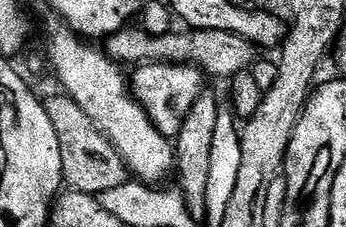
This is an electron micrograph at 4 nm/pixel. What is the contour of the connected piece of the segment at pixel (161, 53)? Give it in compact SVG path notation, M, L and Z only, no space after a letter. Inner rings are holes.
M119 28L105 45L105 52L113 61L120 64L154 64L156 62L174 62L198 66L204 75L230 80L237 74L250 71L257 61L257 47L247 39L233 32L176 29L170 34L148 34L142 28Z

